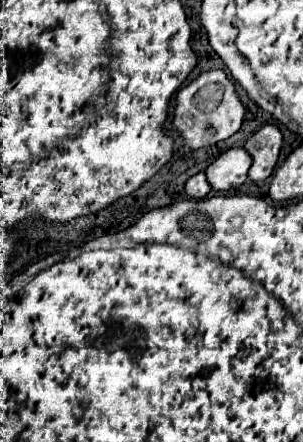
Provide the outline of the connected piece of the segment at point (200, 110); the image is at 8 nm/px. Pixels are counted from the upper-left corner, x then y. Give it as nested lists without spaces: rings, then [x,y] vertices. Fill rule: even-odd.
[[[209,70],[199,74],[193,82],[183,86],[177,94],[177,104],[173,112],[173,126],[183,134],[191,150],[217,144],[241,128],[245,106],[241,104],[235,82],[223,70]]]

